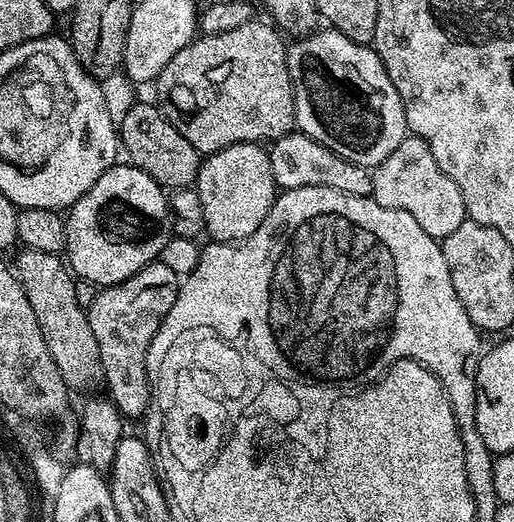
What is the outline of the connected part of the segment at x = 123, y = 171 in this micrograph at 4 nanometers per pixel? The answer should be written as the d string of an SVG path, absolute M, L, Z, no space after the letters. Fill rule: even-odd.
M114 163L112 167L74 205L69 206L65 217L67 243L64 256L74 274L82 281L90 281L98 287L114 285L135 275L144 265L158 260L163 247L173 233L173 218L169 211L166 190L147 171L131 163Z

